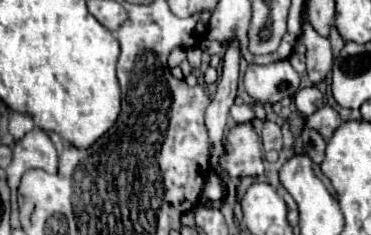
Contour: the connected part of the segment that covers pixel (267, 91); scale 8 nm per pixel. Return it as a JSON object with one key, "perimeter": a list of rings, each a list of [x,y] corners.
{"perimeter":[[[287,59],[269,65],[249,65],[245,71],[245,91],[257,103],[275,103],[283,97],[293,97],[299,83],[301,75]]]}

